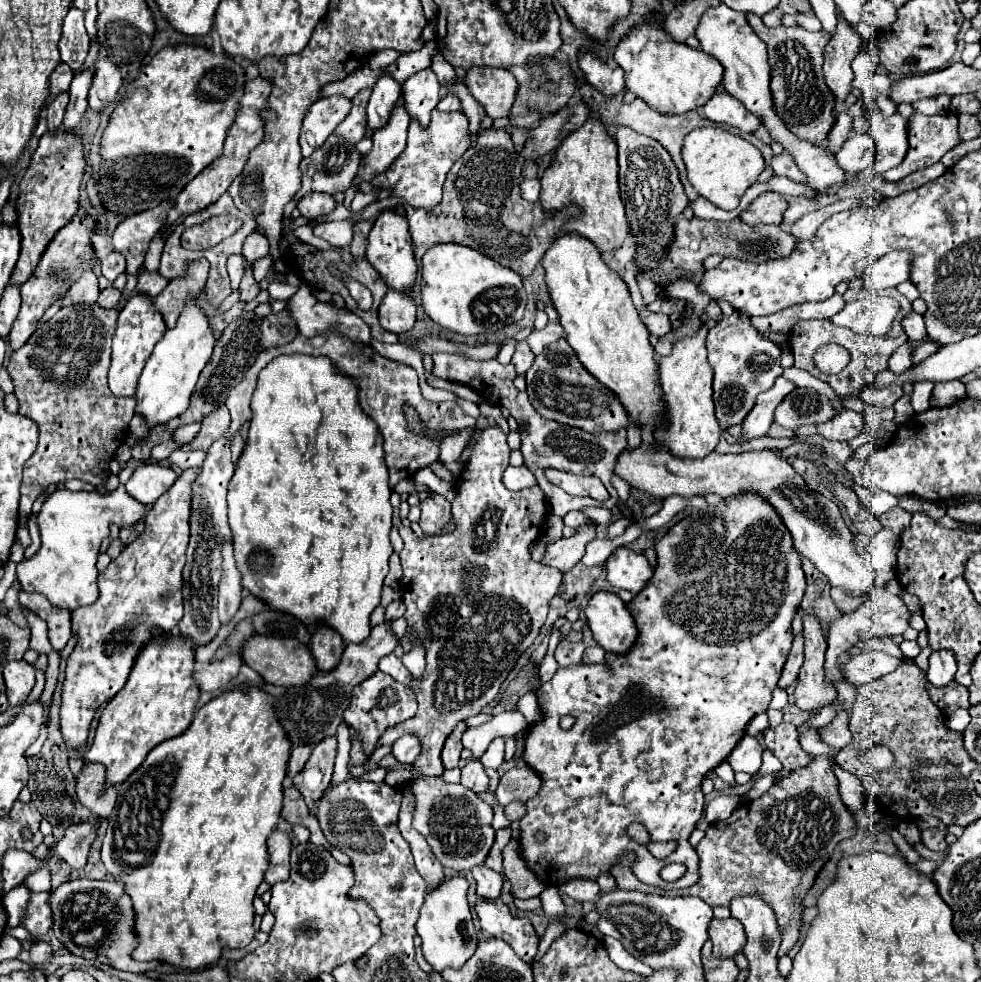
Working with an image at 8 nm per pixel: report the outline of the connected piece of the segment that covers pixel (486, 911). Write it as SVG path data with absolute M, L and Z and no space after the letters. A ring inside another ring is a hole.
M478 899L476 913L486 933L504 939L524 963L534 963L540 937L536 935L528 917L514 917L502 899L496 899L496 903Z

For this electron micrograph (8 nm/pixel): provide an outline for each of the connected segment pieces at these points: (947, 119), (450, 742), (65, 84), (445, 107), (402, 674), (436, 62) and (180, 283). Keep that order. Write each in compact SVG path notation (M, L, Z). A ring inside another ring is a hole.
M914 113L910 117L910 123L908 123L908 131L910 131L910 147L908 147L908 153L904 157L904 161L886 171L882 177L884 181L888 183L896 183L900 179L904 179L906 175L914 173L914 171L920 171L920 169L926 169L934 163L938 163L952 147L956 147L956 143L960 143L960 137L958 137L958 131L956 131L956 115L954 113L944 113L944 115L934 115L934 117L928 117L928 115L922 115L922 113Z
M460 723L460 725L456 725L456 729L448 735L448 739L446 739L446 743L444 743L444 749L442 749L442 765L444 765L444 769L452 769L452 767L456 767L458 765L458 761L460 761L460 751L462 751L462 747L460 747L460 735L466 731L466 723Z
M58 65L56 71L50 75L50 83L48 83L48 89L50 89L50 95L58 95L62 91L68 91L70 87L70 81L72 81L72 71L68 71L68 67L64 65Z
M448 93L438 105L436 105L436 109L438 111L446 111L446 113L452 113L452 111L462 111L462 107L460 107L460 101L452 95L452 93Z
M388 655L378 663L378 669L386 675L390 675L394 681L408 685L412 681L412 675L408 673L408 669L402 665L402 661L396 655Z
M440 53L432 59L432 71L438 75L438 81L440 81L442 85L446 85L448 81L452 81L452 79L456 77L454 67L452 67Z
M198 259L188 267L188 277L186 279L176 279L172 281L156 299L154 307L162 313L168 329L176 325L182 309L184 309L188 298L198 299L208 277L208 261Z

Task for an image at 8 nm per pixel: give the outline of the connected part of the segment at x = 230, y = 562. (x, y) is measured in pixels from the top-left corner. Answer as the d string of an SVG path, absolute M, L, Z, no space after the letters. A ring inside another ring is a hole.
M224 541L222 545L222 579L220 579L220 597L218 597L218 615L222 623L228 623L242 599L242 585L240 585L240 571L236 569L234 563L234 553L232 553L232 541Z

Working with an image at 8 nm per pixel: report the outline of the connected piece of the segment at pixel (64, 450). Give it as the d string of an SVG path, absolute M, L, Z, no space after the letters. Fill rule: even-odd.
M66 305L52 319L38 327L32 337L12 353L8 363L8 375L14 383L14 395L18 399L18 413L32 419L38 425L38 447L34 455L24 463L24 479L20 485L20 517L30 515L30 507L46 485L82 479L102 495L108 493L106 479L110 477L108 463L114 459L120 441L124 443L128 435L130 419L134 417L136 399L118 399L108 389L108 369L110 369L110 349L116 331L116 319L122 305L104 309L100 305Z

